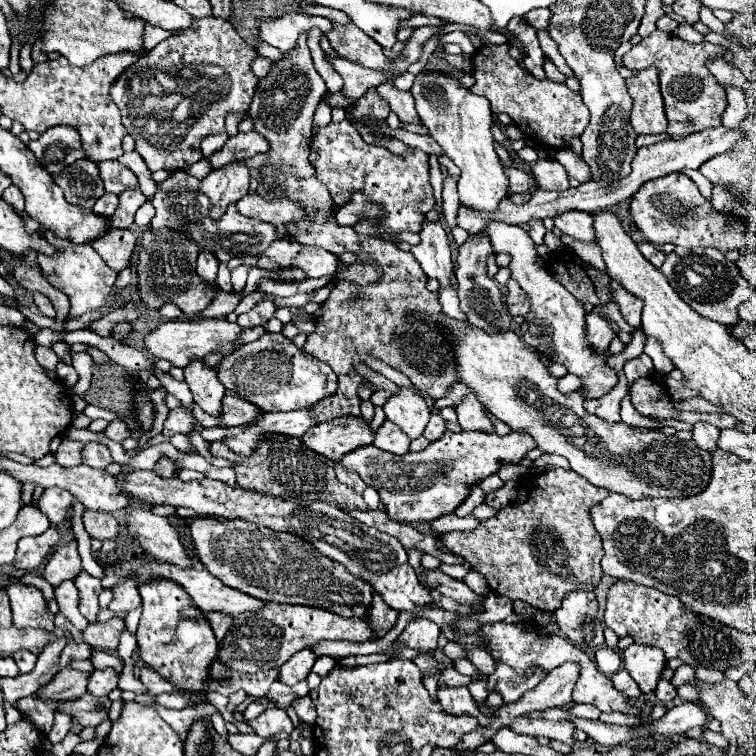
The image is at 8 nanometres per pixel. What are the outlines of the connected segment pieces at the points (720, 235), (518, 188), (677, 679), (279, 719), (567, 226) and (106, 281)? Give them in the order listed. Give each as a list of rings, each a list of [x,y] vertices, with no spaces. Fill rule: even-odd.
[[[668,174],[658,180],[646,182],[630,200],[630,214],[642,236],[652,244],[672,242],[684,248],[714,246],[724,250],[740,250],[750,244],[748,224],[714,212],[712,204],[698,192],[698,186],[686,174]]]
[[[506,168],[508,180],[510,180],[510,194],[514,192],[528,192],[534,194],[538,188],[534,188],[534,178],[518,168]]]
[[[682,664],[676,672],[674,672],[674,678],[672,678],[672,684],[678,688],[678,686],[684,686],[684,684],[692,684],[696,680],[696,674],[694,674],[694,668],[692,666],[686,666]]]
[[[268,708],[268,710],[264,710],[258,718],[250,720],[250,726],[262,738],[270,738],[270,736],[280,734],[280,732],[292,734],[292,730],[294,730],[292,720],[288,718],[288,714],[282,708]]]
[[[564,212],[562,216],[554,218],[554,226],[560,228],[566,236],[572,236],[580,242],[596,244],[596,232],[592,216],[586,212]]]
[[[42,230],[42,236],[62,250],[60,256],[38,256],[38,264],[46,272],[50,284],[70,298],[70,316],[82,316],[88,310],[100,310],[110,306],[116,270],[112,270],[90,244],[70,244],[70,240],[58,240],[52,232],[46,230]]]

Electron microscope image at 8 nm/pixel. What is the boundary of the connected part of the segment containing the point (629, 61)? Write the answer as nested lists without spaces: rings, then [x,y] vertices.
[[[656,28],[650,36],[642,38],[640,44],[632,46],[622,56],[622,64],[628,70],[648,68],[648,66],[656,66],[660,70],[660,90],[662,90],[666,118],[668,118],[666,132],[672,140],[682,140],[682,138],[690,136],[692,132],[700,132],[700,130],[722,124],[722,112],[728,106],[726,92],[714,80],[714,76],[710,76],[706,62],[714,60],[718,56],[724,56],[724,54],[726,54],[724,46],[716,46],[716,44],[708,44],[708,42],[690,44],[672,32],[662,32]]]

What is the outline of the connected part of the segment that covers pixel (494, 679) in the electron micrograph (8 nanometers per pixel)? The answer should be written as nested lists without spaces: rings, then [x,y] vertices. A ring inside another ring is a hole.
[[[494,658],[494,672],[488,676],[488,692],[496,690],[502,694],[504,702],[516,702],[520,700],[528,690],[536,688],[550,672],[544,668],[534,668],[530,674],[516,674],[512,666],[504,664],[502,660]]]

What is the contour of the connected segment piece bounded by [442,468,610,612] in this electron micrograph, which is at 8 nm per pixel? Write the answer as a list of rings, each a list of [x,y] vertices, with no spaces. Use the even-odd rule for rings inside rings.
[[[546,470],[520,482],[516,500],[506,504],[506,508],[502,508],[496,516],[482,520],[472,532],[446,532],[442,534],[442,542],[454,554],[464,556],[476,572],[488,578],[488,586],[494,594],[506,596],[510,600],[524,600],[540,610],[554,612],[566,592],[576,588],[594,590],[594,586],[600,582],[600,560],[604,550],[590,518],[590,508],[604,500],[608,494],[610,492],[606,488],[598,488],[588,480],[582,480],[572,470]]]

